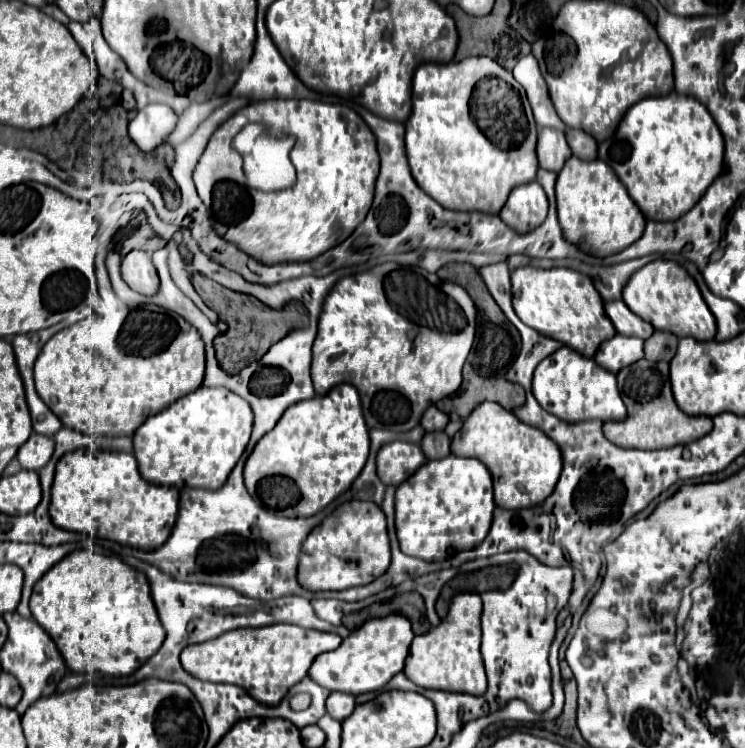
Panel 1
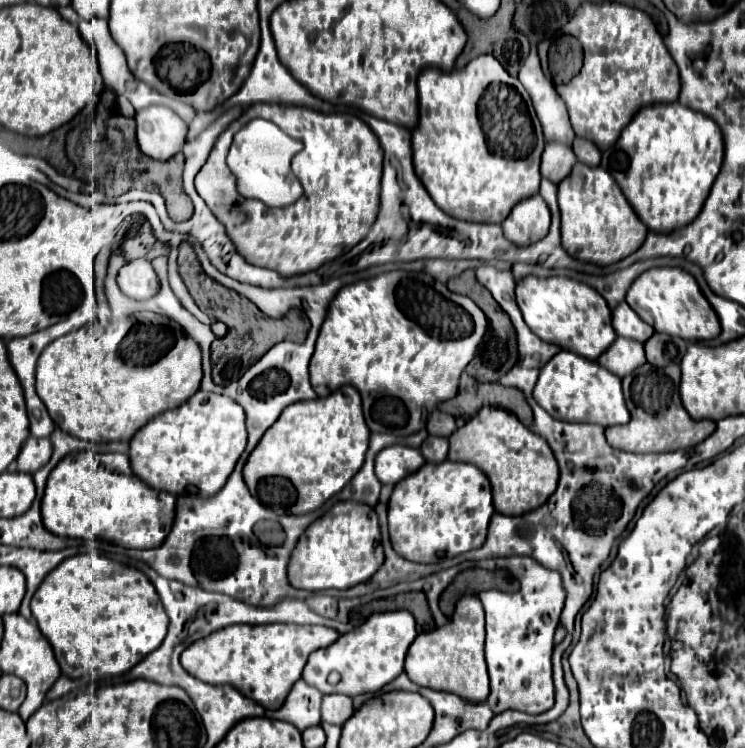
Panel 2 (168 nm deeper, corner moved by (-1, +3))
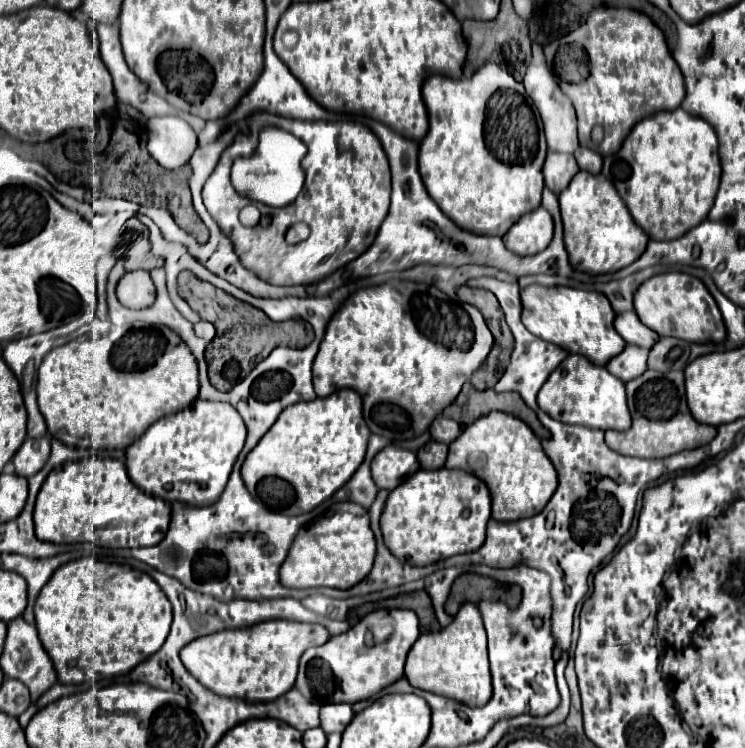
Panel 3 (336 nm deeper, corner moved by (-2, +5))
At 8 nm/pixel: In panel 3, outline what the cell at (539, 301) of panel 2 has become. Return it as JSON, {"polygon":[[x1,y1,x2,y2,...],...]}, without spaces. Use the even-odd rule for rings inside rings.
{"polygon":[[530,286,522,290,522,324,526,324,534,336,558,344,570,354,586,356,592,364,606,366,606,360,622,352,626,346,622,336,612,326,614,316,616,314,608,298,600,292,570,292,566,288,542,286]]}

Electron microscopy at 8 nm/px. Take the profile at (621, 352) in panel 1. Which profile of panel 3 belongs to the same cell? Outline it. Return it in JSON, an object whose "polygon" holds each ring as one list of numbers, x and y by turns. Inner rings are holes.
{"polygon":[[626,344,624,352,614,356,606,368,610,374,618,376,622,382,630,382,630,380,642,376,642,372,646,370,646,358,648,358,646,348]]}

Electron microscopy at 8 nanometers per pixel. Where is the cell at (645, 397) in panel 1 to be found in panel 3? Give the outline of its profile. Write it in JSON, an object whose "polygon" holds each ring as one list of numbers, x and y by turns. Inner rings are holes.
{"polygon":[[646,370,642,376,626,384,626,394,628,394,628,408,632,414,630,430,606,432,606,444,614,448,614,452,618,454,626,454,634,458,666,458,670,454,678,454,682,450,692,450,702,444,708,444,716,436,714,426,700,424,692,418,684,396,682,372,660,374,654,370]]}

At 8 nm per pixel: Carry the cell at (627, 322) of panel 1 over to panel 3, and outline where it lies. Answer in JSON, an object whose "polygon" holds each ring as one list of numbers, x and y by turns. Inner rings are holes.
{"polygon":[[624,312,618,314,614,320,616,332,626,340,626,344,638,344,640,348,652,348,658,342,658,334,644,326,636,312]]}

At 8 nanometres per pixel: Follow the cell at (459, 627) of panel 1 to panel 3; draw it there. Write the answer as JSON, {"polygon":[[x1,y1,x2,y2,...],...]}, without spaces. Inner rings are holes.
{"polygon":[[464,604,454,622,440,632,422,634,408,652,406,678,420,690,458,700,470,708,484,706,492,698,492,682,486,652,486,630,474,604]]}

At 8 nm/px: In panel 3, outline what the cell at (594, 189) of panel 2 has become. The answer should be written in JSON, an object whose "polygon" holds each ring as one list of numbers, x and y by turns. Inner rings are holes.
{"polygon":[[578,172,568,188,558,196,562,222,564,222,564,244,570,256,570,264,578,272,586,274,610,274,630,266,648,244,648,234,632,220,626,204,618,196,616,188,602,174,594,176]]}

